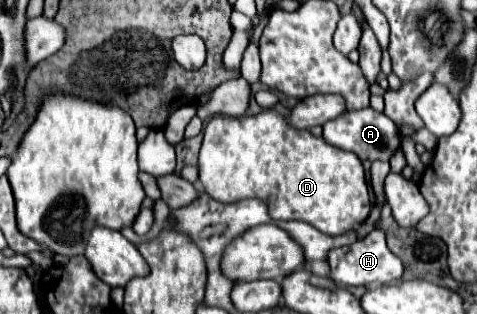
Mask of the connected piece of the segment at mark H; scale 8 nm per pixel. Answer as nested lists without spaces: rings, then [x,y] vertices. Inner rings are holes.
[[[375,228],[363,240],[357,240],[351,246],[329,250],[327,264],[329,264],[329,278],[333,282],[337,282],[339,286],[367,286],[367,288],[369,286],[383,286],[383,284],[395,284],[403,276],[403,264],[387,248],[385,230],[381,230],[381,228]]]

